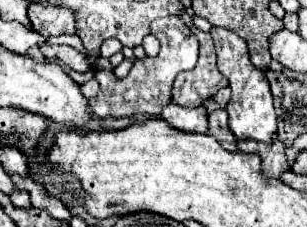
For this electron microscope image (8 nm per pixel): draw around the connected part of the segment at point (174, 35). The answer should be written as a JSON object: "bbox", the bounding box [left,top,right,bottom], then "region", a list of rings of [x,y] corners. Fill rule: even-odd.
{"bbox":[91,17,199,119],"region":[[[161,17],[155,19],[150,24],[150,33],[153,34],[160,43],[161,49],[157,57],[153,59],[141,59],[133,65],[127,77],[117,79],[113,71],[99,69],[95,71],[95,79],[101,85],[101,91],[95,99],[91,99],[91,111],[105,119],[105,117],[129,117],[129,115],[151,115],[157,117],[161,109],[171,101],[171,85],[177,73],[193,69],[197,63],[197,53],[199,53],[199,43],[197,37],[191,33],[191,29],[183,23],[179,17]]]}

